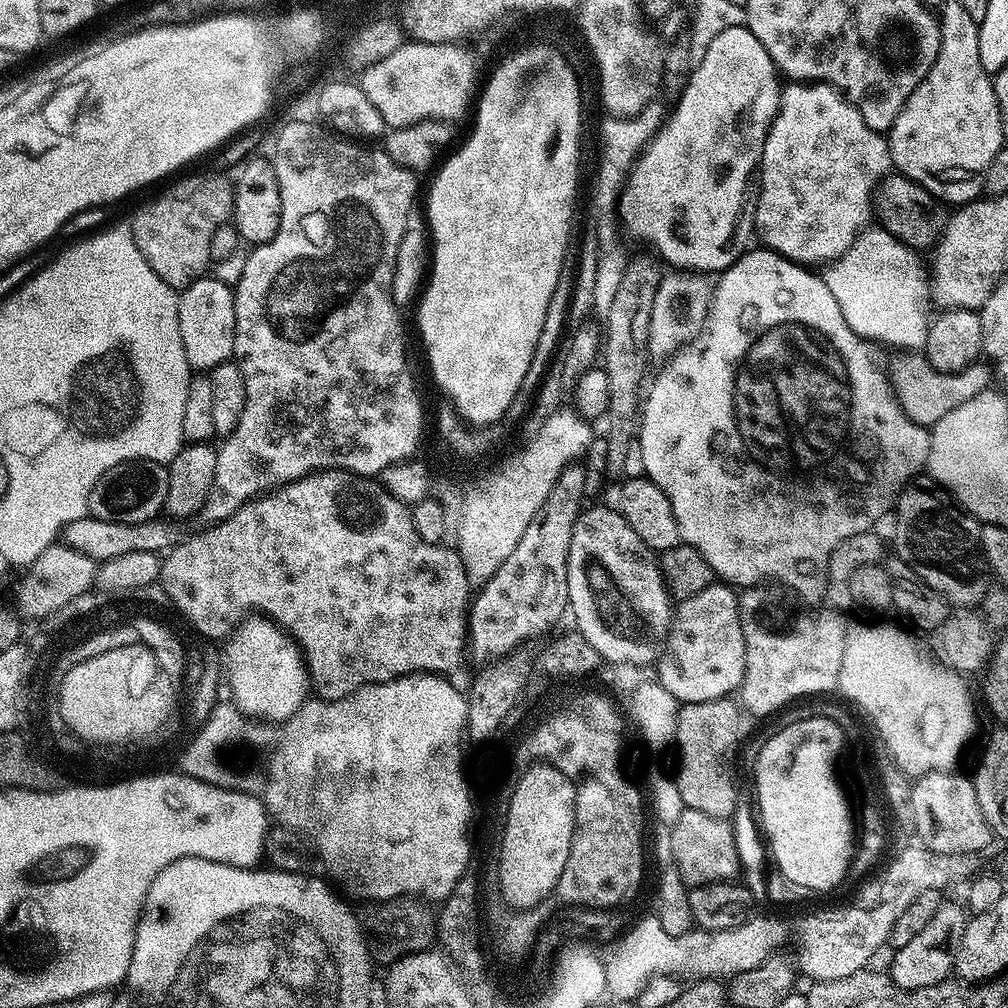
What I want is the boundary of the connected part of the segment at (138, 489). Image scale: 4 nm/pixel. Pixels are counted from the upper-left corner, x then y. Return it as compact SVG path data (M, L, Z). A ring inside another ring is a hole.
M129 460L127 464L119 464L92 488L88 499L88 510L97 520L118 522L119 524L137 524L147 520L155 520L165 511L168 502L168 470L165 465L155 464L152 460Z

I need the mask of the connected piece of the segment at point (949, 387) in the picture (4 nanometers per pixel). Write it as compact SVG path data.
M923 355L905 356L908 357L896 369L891 369L890 379L892 389L896 392L896 401L915 424L937 424L939 420L946 418L946 414L950 414L950 410L954 410L954 406L962 406L962 402L970 402L970 398L989 391L991 384L988 383L994 380L989 365L984 362L974 363L962 372L940 372Z

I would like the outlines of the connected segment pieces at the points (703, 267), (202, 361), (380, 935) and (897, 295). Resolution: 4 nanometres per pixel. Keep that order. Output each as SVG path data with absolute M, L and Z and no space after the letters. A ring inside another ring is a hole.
M746 26L722 30L710 42L702 64L691 75L676 109L673 112L671 109L659 132L648 141L648 147L637 156L628 173L618 201L618 216L623 227L625 224L638 239L653 244L661 258L672 263L673 269L719 274L731 266L734 259L734 252L728 249L728 239L736 232L736 219L744 204L743 188L757 171L768 131L780 108L782 83L776 63L766 54L766 46L762 46Z
M201 278L183 289L178 299L178 326L189 369L211 370L219 364L229 363L234 356L236 337L236 297L233 289L218 279Z
M414 896L396 897L393 900L369 903L363 911L357 913L364 941L368 944L368 955L377 965L391 966L404 956L427 952L433 947L438 936L438 920L427 906L430 907Z
M883 228L865 230L856 237L852 248L839 260L827 265L822 279L834 294L842 318L865 341L881 340L904 350L923 349L928 337L929 317L924 317L924 276L915 251Z

